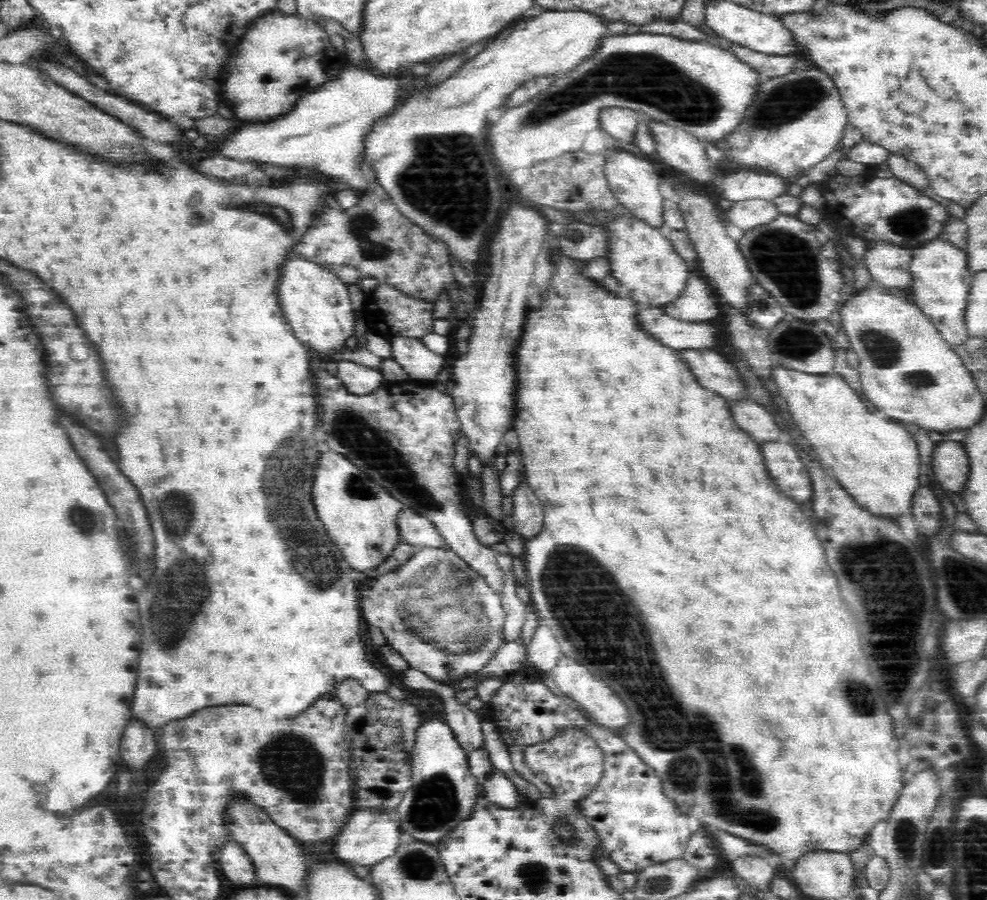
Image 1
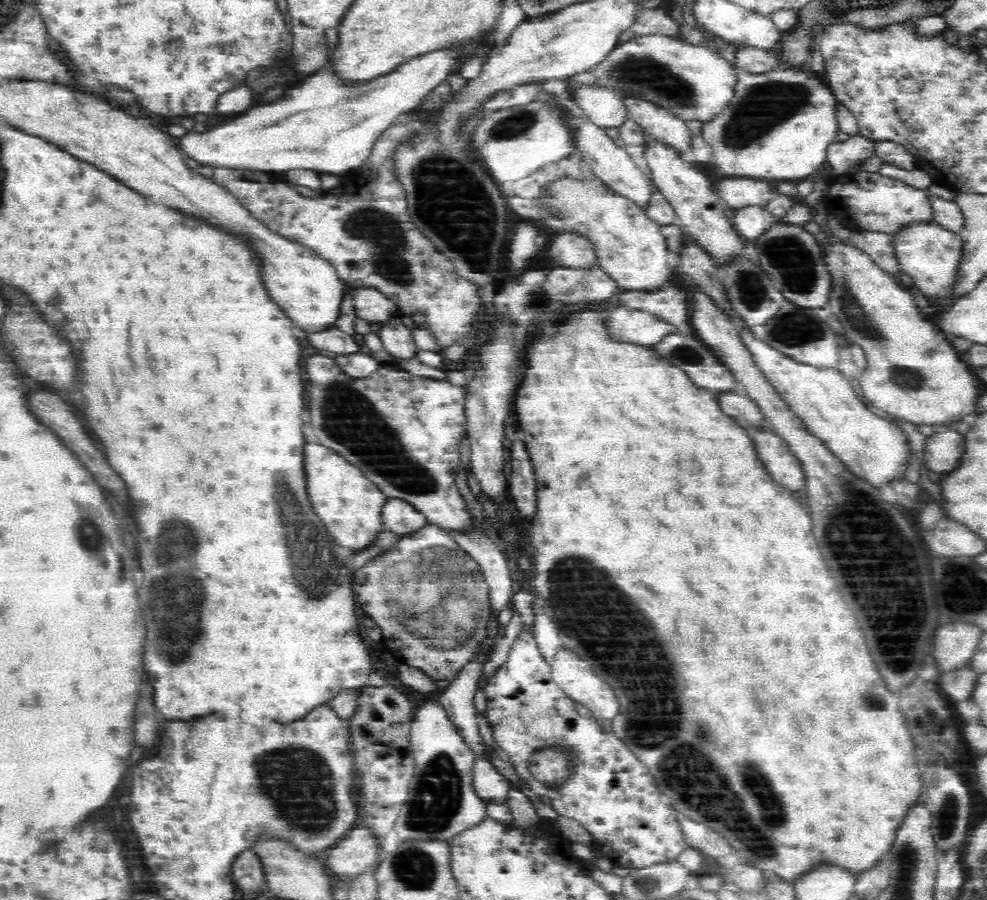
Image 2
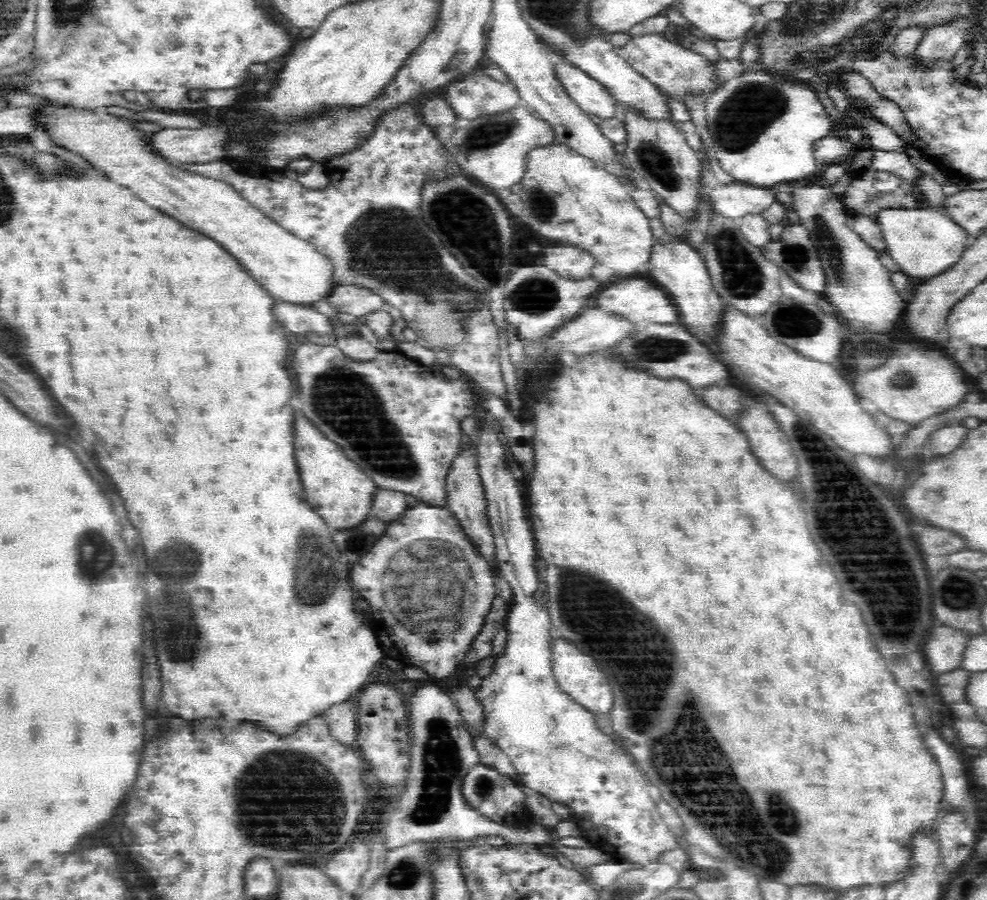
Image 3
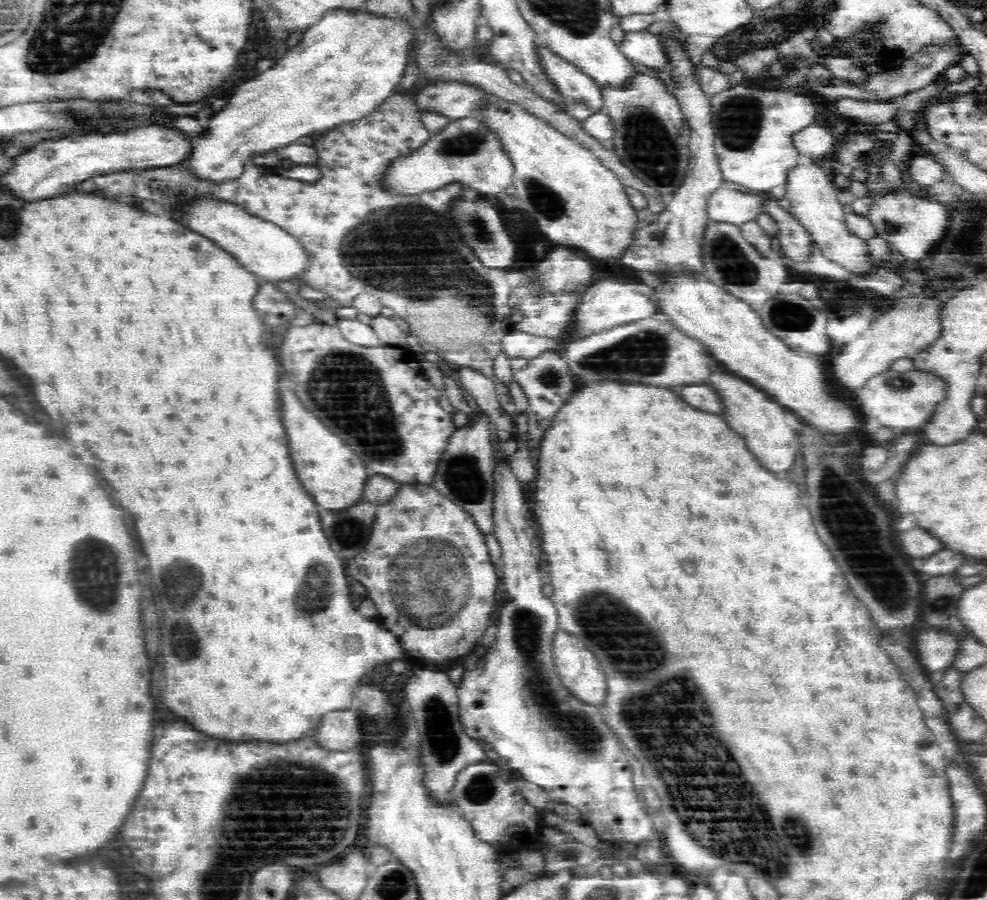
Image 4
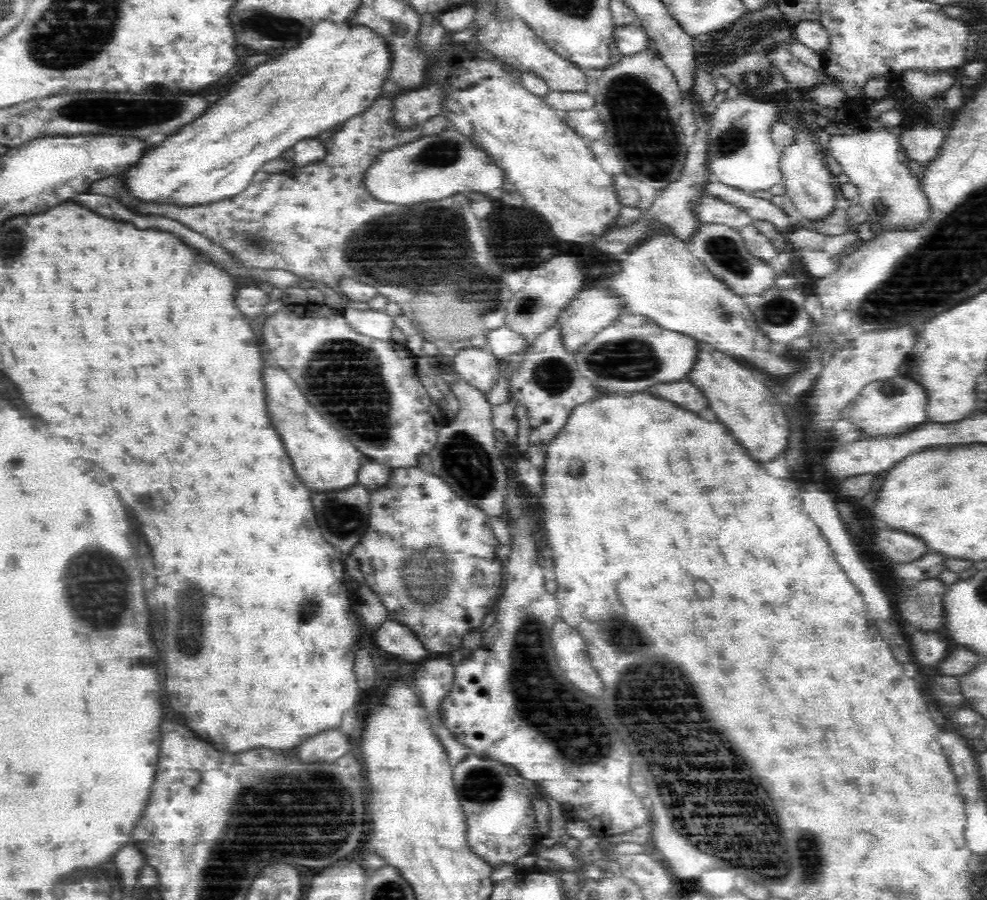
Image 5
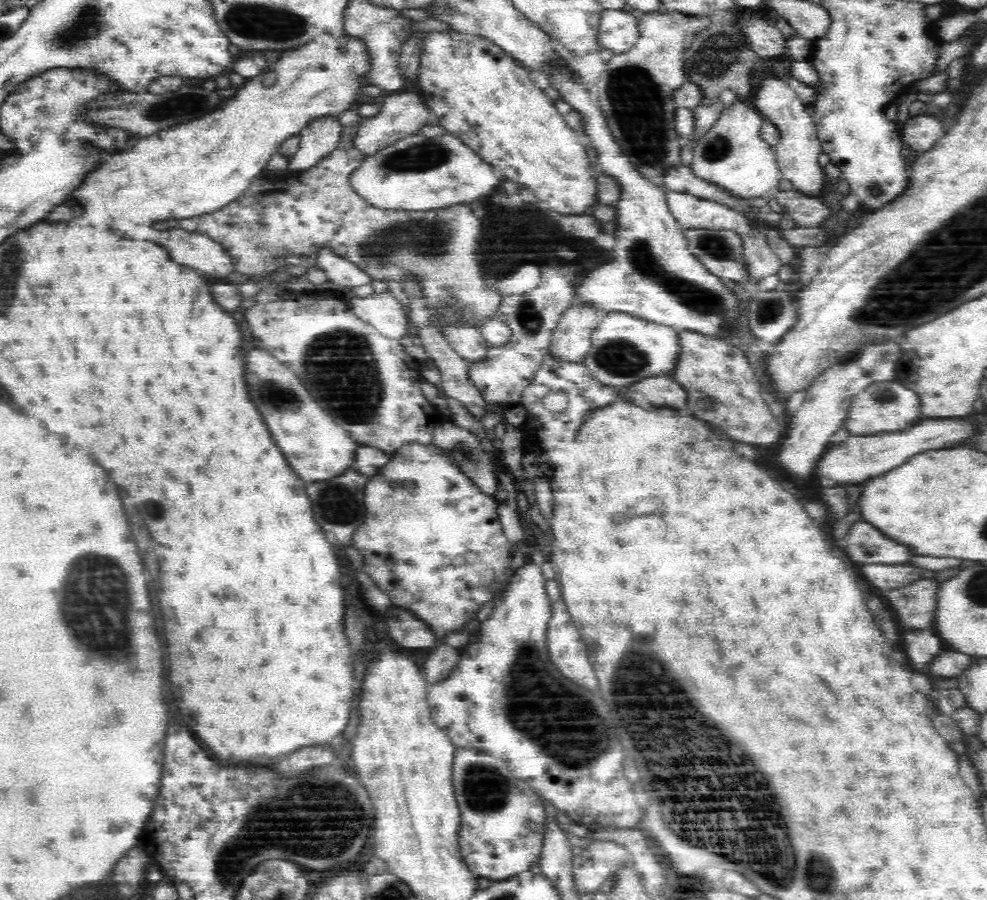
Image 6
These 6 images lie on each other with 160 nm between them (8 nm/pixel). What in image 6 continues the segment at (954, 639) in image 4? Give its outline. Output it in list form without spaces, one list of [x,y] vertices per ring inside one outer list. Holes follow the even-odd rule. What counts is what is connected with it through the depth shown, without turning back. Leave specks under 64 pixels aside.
[[[912,632],[902,638],[904,652],[916,669],[928,668],[931,662],[942,652],[943,640],[935,632]]]

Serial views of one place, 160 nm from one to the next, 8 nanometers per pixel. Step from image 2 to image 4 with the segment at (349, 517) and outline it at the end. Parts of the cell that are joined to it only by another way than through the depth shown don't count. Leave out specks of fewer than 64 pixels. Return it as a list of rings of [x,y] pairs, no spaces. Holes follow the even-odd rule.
[[[292,390],[284,392],[284,422],[288,430],[290,456],[294,462],[294,470],[306,488],[308,496],[316,506],[328,511],[345,511],[358,506],[363,501],[368,472],[362,462],[354,456],[354,452],[334,436],[314,414],[310,414],[302,402],[292,394]]]

